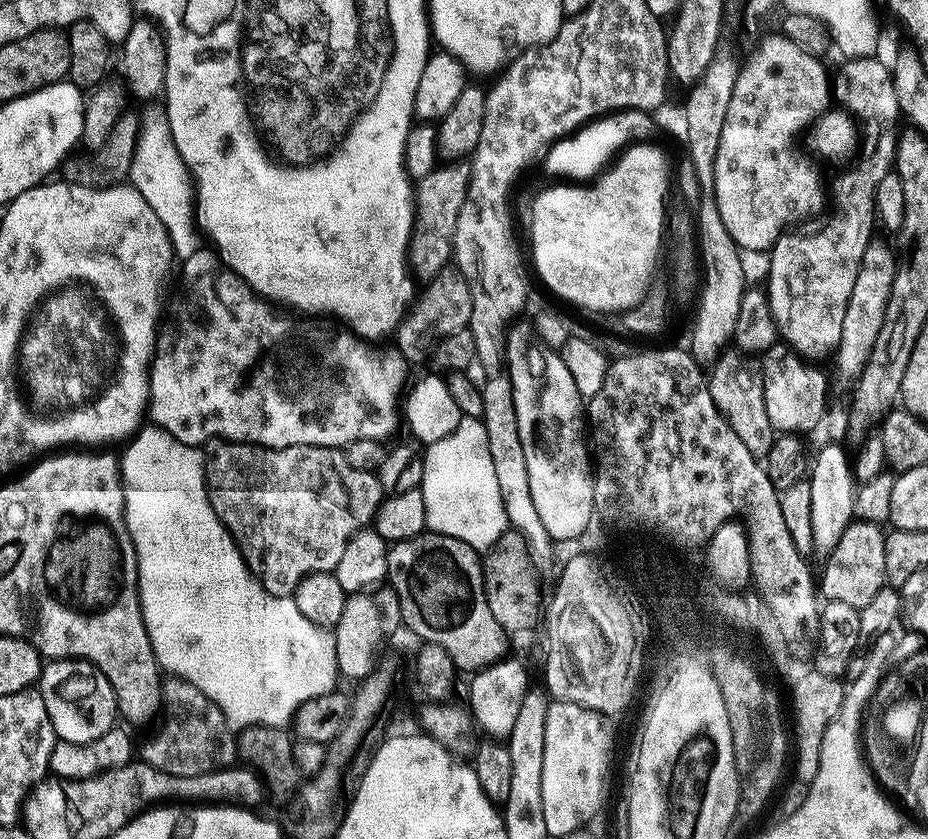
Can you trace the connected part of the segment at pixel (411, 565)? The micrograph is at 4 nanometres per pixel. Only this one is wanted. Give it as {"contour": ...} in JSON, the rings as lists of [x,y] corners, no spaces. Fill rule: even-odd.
{"contour":[[[425,531],[422,536],[415,536],[413,540],[403,540],[391,545],[388,549],[387,583],[396,592],[396,597],[402,610],[402,624],[409,628],[426,644],[437,644],[450,654],[461,673],[475,674],[489,664],[505,657],[508,648],[509,633],[502,626],[498,626],[494,614],[490,614],[490,606],[486,602],[484,593],[484,566],[482,556],[477,549],[470,547],[458,538],[443,536],[441,532]]]}

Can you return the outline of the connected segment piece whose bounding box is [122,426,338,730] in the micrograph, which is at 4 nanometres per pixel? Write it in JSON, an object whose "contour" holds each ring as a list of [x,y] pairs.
{"contour":[[[155,426],[146,428],[137,431],[127,441],[128,449],[125,450],[124,456],[122,455],[122,479],[124,481],[124,517],[128,523],[128,533],[136,547],[136,565],[140,579],[140,609],[144,615],[144,625],[156,655],[156,662],[165,673],[189,680],[202,690],[221,708],[226,722],[233,730],[257,728],[260,724],[271,728],[284,728],[291,725],[296,712],[302,705],[337,687],[335,635],[329,629],[319,628],[314,622],[310,622],[310,618],[306,618],[298,610],[292,596],[270,594],[252,575],[242,554],[236,549],[234,538],[224,528],[224,523],[220,521],[218,514],[214,514],[210,506],[208,487],[204,481],[204,457],[201,449],[178,442],[170,433],[161,432]]]}

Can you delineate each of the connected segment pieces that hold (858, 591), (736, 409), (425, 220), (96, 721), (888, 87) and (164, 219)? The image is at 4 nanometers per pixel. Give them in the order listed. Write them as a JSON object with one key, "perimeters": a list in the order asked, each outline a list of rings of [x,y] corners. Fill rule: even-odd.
{"perimeters":[[[[853,522],[838,538],[832,552],[827,553],[828,565],[824,568],[824,577],[819,577],[818,588],[825,601],[846,602],[846,606],[861,609],[866,602],[874,599],[874,594],[886,586],[886,546],[885,529],[876,522]]],[[[729,346],[720,353],[716,363],[711,365],[707,373],[710,398],[714,398],[714,406],[728,419],[730,430],[738,434],[738,439],[757,458],[767,457],[774,441],[774,429],[770,422],[770,414],[766,414],[766,394],[764,393],[764,373],[761,365],[756,364],[749,353],[736,346]]],[[[448,162],[430,174],[419,177],[414,190],[414,229],[410,245],[410,262],[419,279],[431,281],[449,267],[454,256],[452,239],[462,209],[469,203],[468,187],[472,181],[472,165],[468,162]]],[[[49,659],[40,673],[38,691],[42,702],[46,702],[46,714],[50,714],[50,722],[60,740],[71,744],[89,744],[102,738],[102,734],[117,723],[114,690],[102,673],[87,661]]],[[[872,56],[845,59],[840,73],[834,76],[834,96],[841,100],[864,123],[864,149],[857,164],[845,167],[848,176],[881,176],[886,178],[896,159],[898,129],[896,119],[901,119],[900,103],[896,93],[893,73]]],[[[163,111],[143,117],[132,163],[130,184],[142,194],[142,198],[146,198],[150,210],[158,214],[162,226],[172,240],[175,259],[182,262],[190,258],[190,254],[197,252],[201,247],[201,237],[194,227],[194,181],[192,173],[178,154],[178,146],[174,142],[167,115]]]]}

